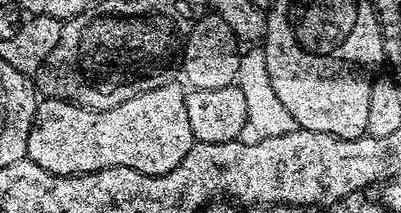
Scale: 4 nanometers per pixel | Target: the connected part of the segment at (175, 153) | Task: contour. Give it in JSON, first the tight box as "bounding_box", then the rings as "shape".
{"bounding_box":[26,81,194,175],"shape":[[[173,81],[158,89],[150,89],[109,111],[91,111],[61,99],[41,98],[36,105],[26,157],[34,165],[42,165],[42,169],[51,175],[85,175],[115,167],[129,167],[139,175],[170,173],[180,164],[182,157],[190,153],[194,142],[186,114],[186,91],[178,84]]]}

